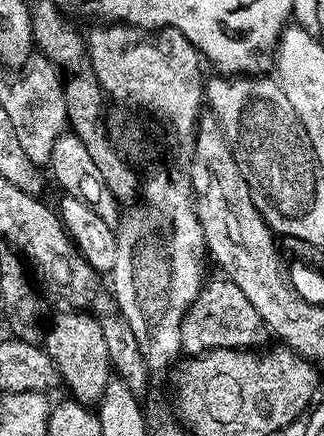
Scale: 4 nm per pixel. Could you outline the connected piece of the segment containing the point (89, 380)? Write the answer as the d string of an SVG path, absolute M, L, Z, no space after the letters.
M62 310L44 332L46 353L56 362L62 384L69 395L78 403L94 406L106 393L108 382L112 379L112 369L108 356L107 343L104 342L100 322L94 314L86 310Z

